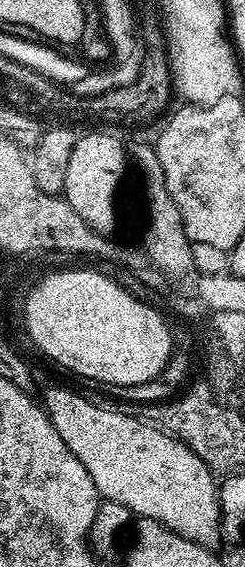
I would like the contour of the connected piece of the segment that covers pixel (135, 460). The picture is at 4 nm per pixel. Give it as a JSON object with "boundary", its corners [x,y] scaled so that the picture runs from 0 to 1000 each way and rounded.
{"boundary":[[[282,684],[192,686],[176,718],[241,772],[257,772],[273,794],[290,794],[355,836],[371,836],[371,850],[388,850],[400,877],[486,885],[486,892],[518,892],[547,912],[633,914],[633,921],[800,959],[869,963],[886,951],[906,951],[910,912],[886,877],[890,841],[837,820],[829,808],[812,808],[812,801],[796,801],[796,794],[767,790],[743,776],[718,776],[661,755],[588,748],[555,732],[522,734],[461,720],[392,720],[355,700]]]}

